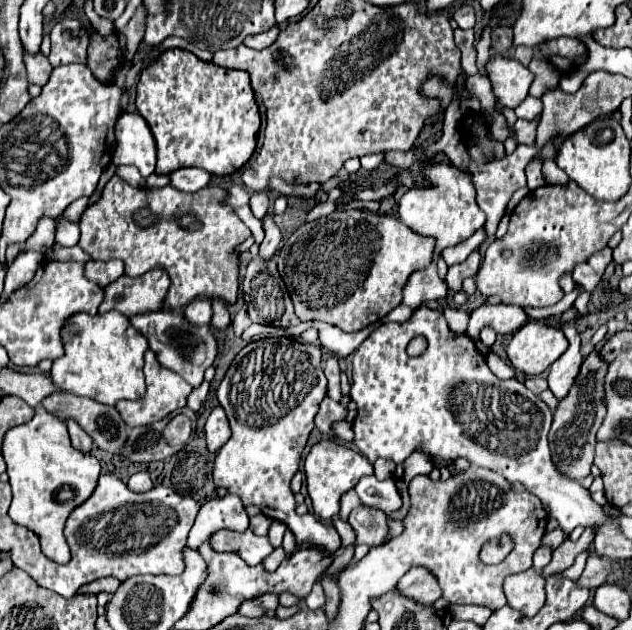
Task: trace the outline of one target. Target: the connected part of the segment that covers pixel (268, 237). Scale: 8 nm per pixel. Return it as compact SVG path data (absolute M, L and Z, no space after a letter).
M269 213L263 217L263 229L265 229L265 239L261 243L259 257L261 255L271 257L271 255L275 255L275 251L277 251L277 247L281 243L281 231L279 231L279 227L275 225L275 221L273 221L273 217Z

